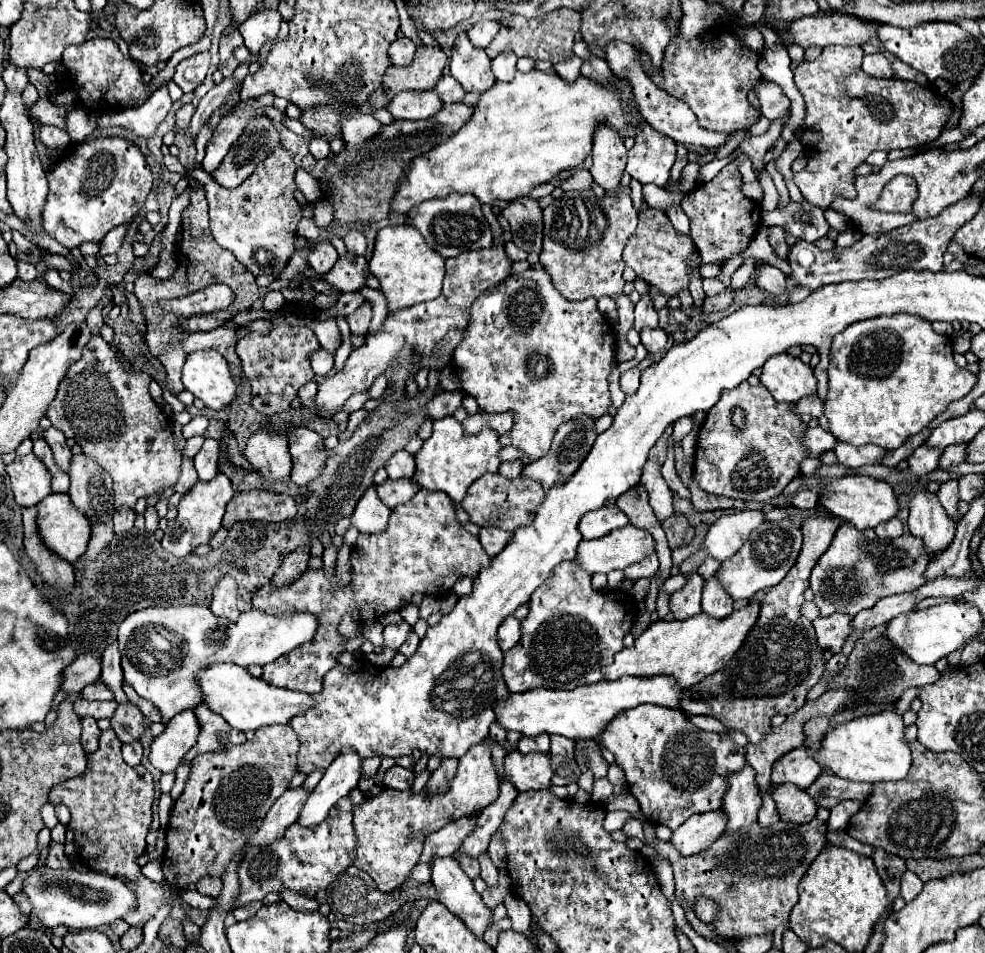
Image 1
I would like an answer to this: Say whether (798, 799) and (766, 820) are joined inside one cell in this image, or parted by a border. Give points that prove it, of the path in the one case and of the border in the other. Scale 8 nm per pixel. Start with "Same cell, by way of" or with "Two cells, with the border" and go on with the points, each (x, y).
Two cells, with the border (772, 788), (771, 795), (773, 801), (775, 802), (780, 820)

